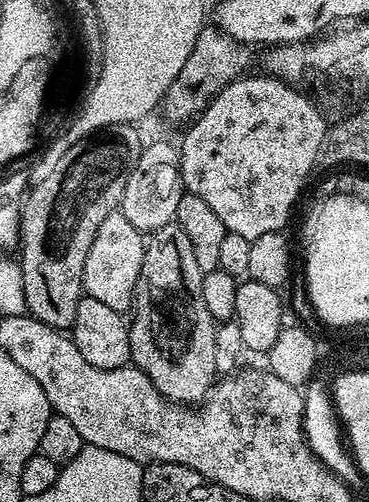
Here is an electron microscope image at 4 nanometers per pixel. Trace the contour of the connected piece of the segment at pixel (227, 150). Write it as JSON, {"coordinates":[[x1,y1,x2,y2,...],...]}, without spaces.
{"coordinates":[[265,73,253,75,227,85,185,128,186,136,180,142,183,188,191,195,204,197,216,217,224,221,229,234,248,237,251,241,285,228,314,162,319,162,328,126,318,112,319,104,309,94]]}

